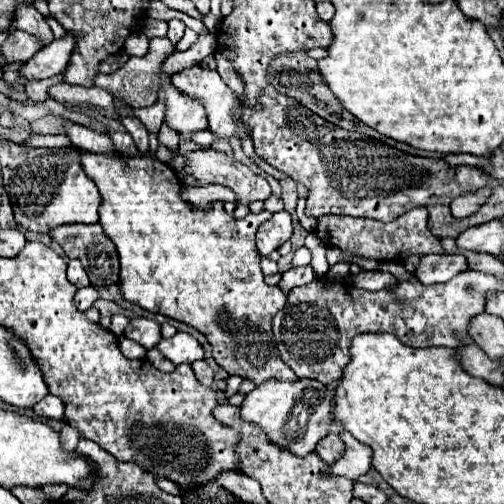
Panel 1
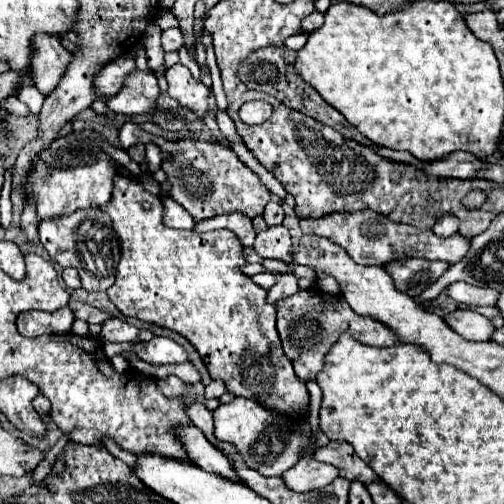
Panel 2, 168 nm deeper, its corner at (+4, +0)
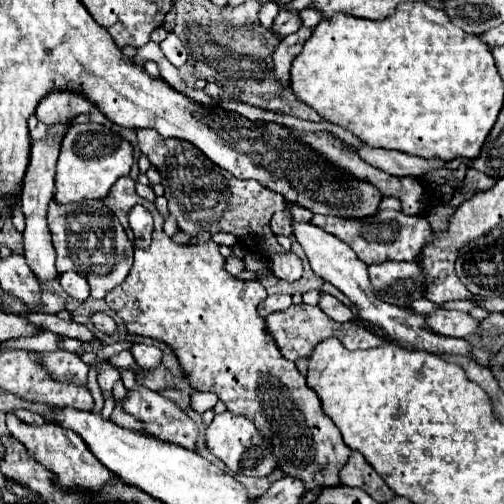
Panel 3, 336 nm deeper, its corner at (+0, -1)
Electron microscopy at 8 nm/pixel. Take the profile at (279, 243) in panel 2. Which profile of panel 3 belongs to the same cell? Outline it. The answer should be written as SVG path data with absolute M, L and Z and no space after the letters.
M294 252L274 256L274 260L270 260L270 268L276 278L286 282L296 282L302 276L302 262Z

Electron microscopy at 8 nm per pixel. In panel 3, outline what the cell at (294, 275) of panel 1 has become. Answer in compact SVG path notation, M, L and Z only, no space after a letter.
M274 294L274 296L268 296L268 298L258 306L258 314L260 314L262 318L266 318L268 314L286 310L290 304L292 304L292 296L286 296L286 294Z

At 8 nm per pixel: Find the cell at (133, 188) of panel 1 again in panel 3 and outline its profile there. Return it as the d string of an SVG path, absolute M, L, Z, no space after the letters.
M130 176L120 178L102 200L120 220L128 238L134 242L134 234L128 226L128 210L136 204L142 204L154 216L154 234L152 244L142 250L134 248L134 264L126 276L126 280L106 294L106 304L124 320L128 334L148 336L158 342L164 342L172 348L178 358L178 364L190 384L190 388L198 392L214 392L224 404L226 410L236 416L246 416L254 422L256 430L270 440L270 450L274 452L274 440L278 438L278 468L286 476L294 476L304 482L306 492L314 488L332 488L340 486L340 470L350 458L350 448L344 444L340 430L330 422L330 418L320 408L320 398L314 390L306 386L306 378L298 372L296 364L278 354L278 346L272 336L266 332L264 318L258 316L258 304L268 296L258 280L236 280L232 274L224 270L224 258L218 252L218 244L208 240L202 244L180 246L172 242L162 232L162 216L156 206L144 198L140 198L134 190L134 180Z

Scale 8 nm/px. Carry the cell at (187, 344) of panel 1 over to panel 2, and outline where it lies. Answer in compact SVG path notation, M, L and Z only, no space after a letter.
M154 337L146 343L110 343L103 344L104 353L110 359L114 355L121 355L126 351L133 351L146 363L152 365L166 365L166 363L184 363L188 361L186 349L170 337Z

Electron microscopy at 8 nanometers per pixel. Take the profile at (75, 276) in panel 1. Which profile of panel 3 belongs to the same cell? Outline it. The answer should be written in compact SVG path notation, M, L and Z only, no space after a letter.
M66 272L60 276L60 284L64 288L64 292L76 300L86 300L90 296L90 290L88 290L88 282L76 274L76 272Z

